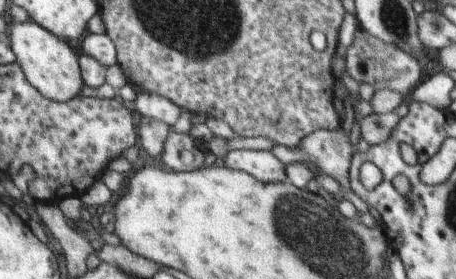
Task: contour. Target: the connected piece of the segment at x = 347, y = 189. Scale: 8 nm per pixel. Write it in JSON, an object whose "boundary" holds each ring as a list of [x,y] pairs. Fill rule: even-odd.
{"boundary":[[[342,115],[342,129],[336,129],[336,131],[328,131],[328,129],[314,131],[312,135],[308,135],[306,139],[302,139],[298,147],[286,147],[278,144],[274,145],[271,151],[274,155],[276,155],[276,157],[278,157],[278,159],[280,159],[282,163],[285,164],[303,160],[315,163],[321,173],[332,177],[341,185],[342,192],[340,196],[342,199],[349,200],[354,204],[356,207],[356,218],[361,220],[365,226],[373,228],[376,226],[376,220],[369,212],[370,206],[366,201],[362,201],[362,199],[360,199],[360,197],[358,197],[358,195],[356,195],[356,193],[354,193],[351,189],[350,166],[353,156],[353,147],[349,138],[350,122],[350,118]]]}

